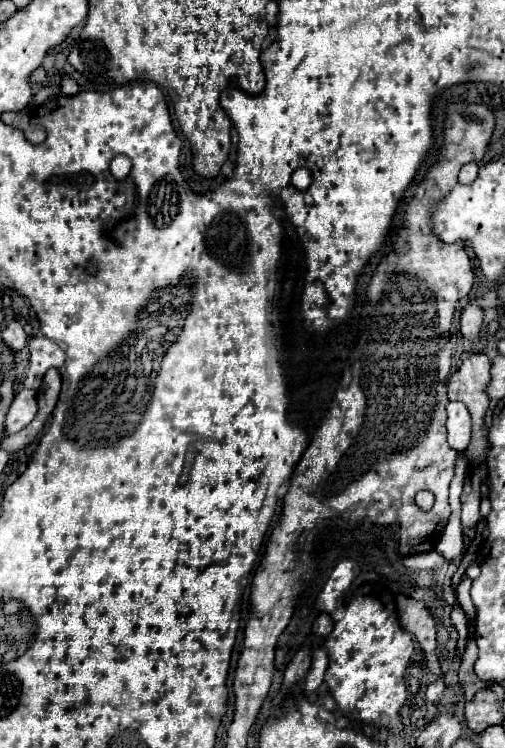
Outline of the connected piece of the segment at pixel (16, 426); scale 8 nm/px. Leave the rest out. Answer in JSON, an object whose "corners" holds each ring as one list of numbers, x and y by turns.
{"corners":[[22,389,13,398,13,404,5,418,5,434,13,434,23,430,37,414,37,392,32,389]]}

